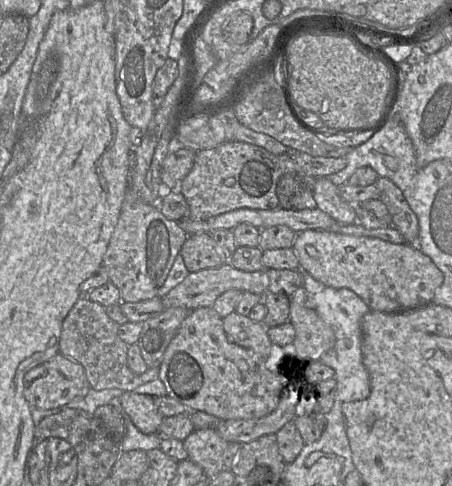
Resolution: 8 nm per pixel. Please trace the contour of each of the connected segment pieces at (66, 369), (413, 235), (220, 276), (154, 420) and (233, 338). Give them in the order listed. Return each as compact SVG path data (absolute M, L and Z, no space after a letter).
M60 353L29 370L23 379L24 398L31 408L40 410L58 408L74 399L84 397L90 388L83 366Z
M378 177L375 185L379 190L379 199L385 204L392 217L392 226L401 232L407 244L417 244L418 218L410 208L403 192L385 177Z
M225 262L215 268L189 273L181 283L172 288L161 300L165 309L175 307L182 307L188 310L202 307L211 308L215 300L228 290L239 290L265 296L268 293L268 285L269 279L265 270L243 272L231 266L229 262Z
M124 392L119 399L124 411L140 432L143 434L158 432L164 417L158 412L152 396Z
M236 311L222 320L223 330L231 342L263 358L273 353L273 344L263 323L254 322L248 316L240 315Z

